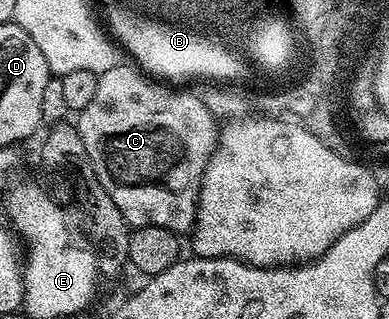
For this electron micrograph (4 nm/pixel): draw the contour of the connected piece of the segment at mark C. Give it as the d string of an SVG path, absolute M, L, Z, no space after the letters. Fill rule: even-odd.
M123 62L99 75L92 102L88 102L88 106L76 116L76 127L80 138L84 138L84 150L88 150L92 170L102 190L110 195L112 202L116 202L116 210L124 214L131 229L164 226L186 234L194 226L198 185L202 183L210 155L218 146L220 124L193 91L177 92L174 88L177 87L155 82L137 67Z

